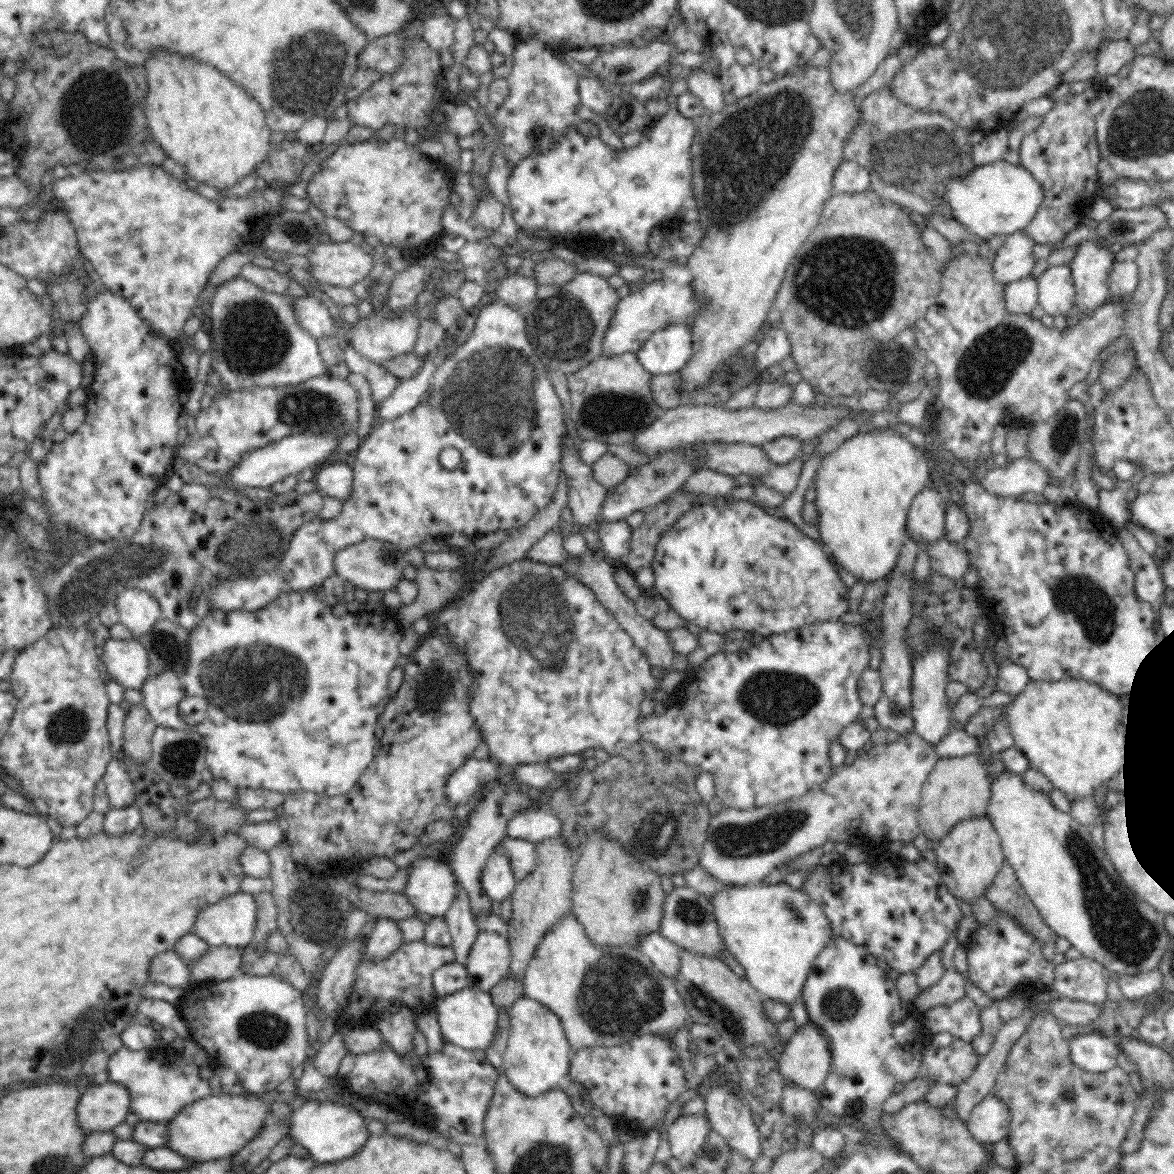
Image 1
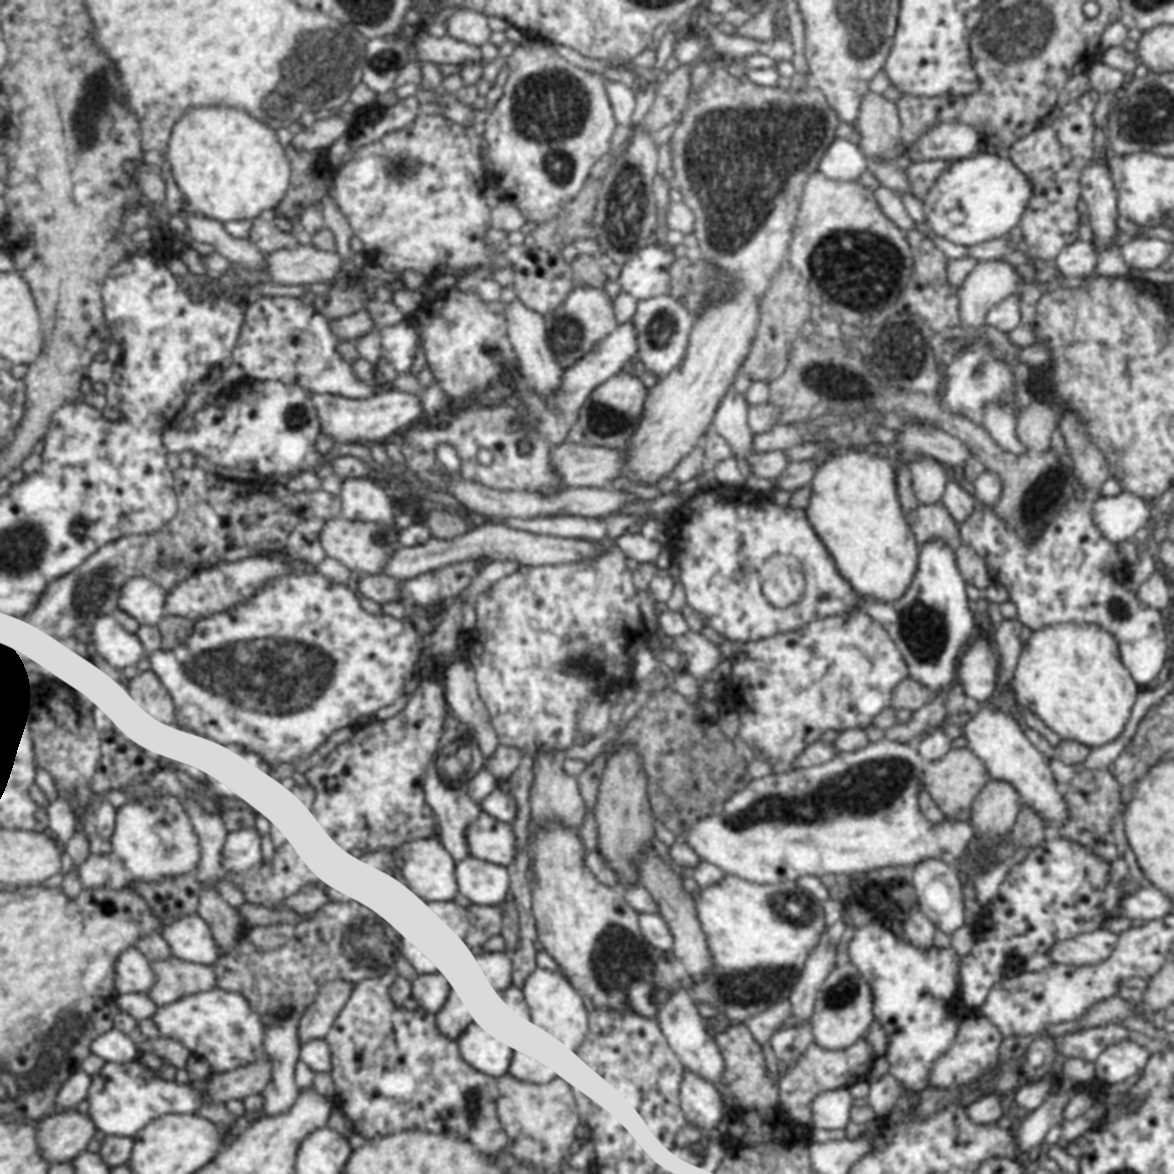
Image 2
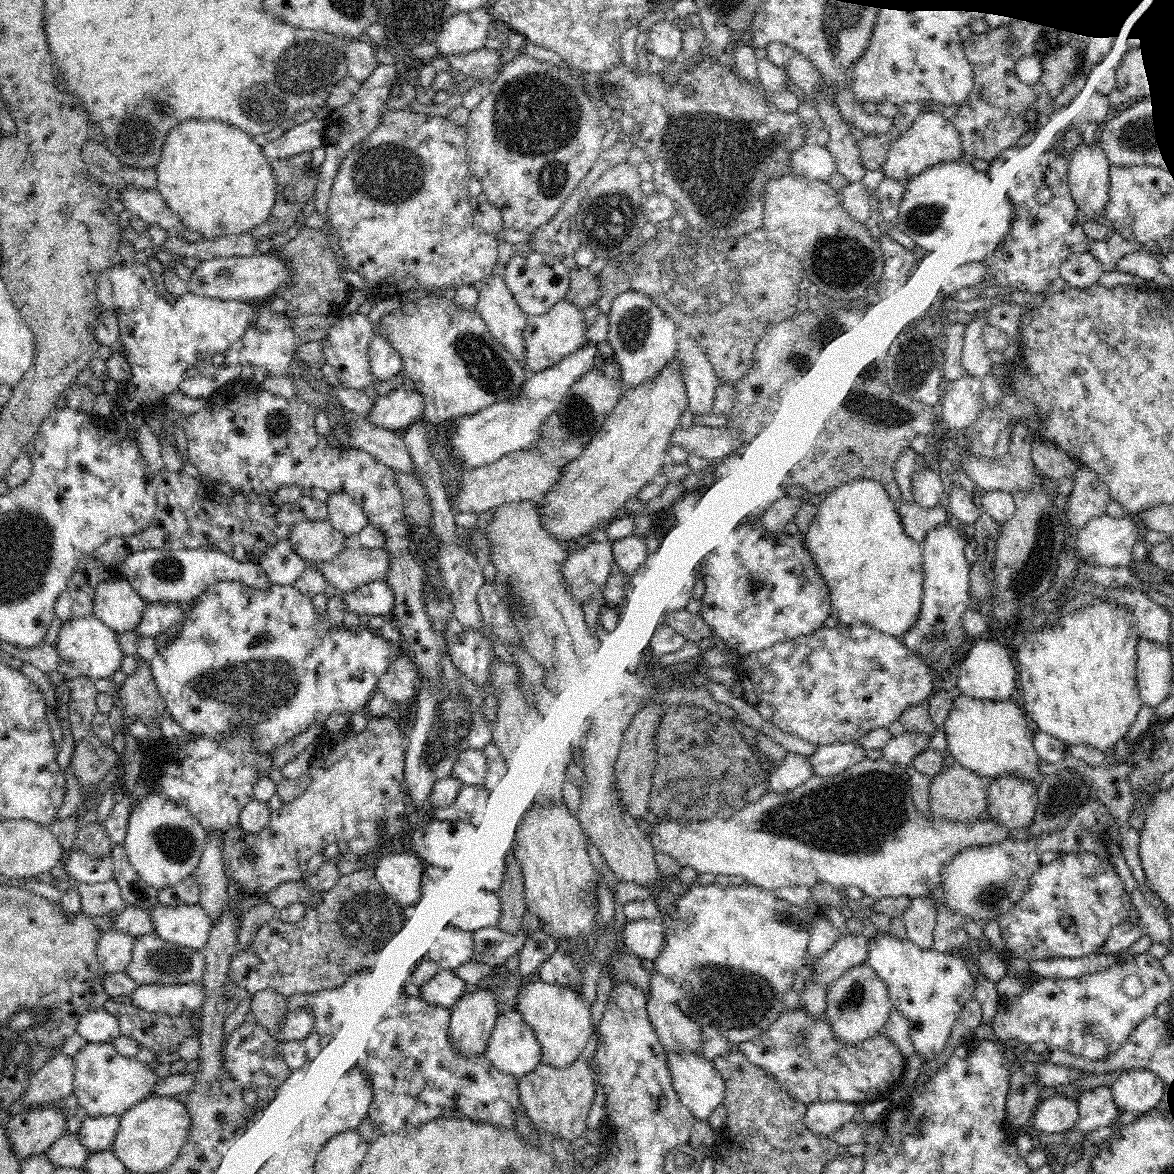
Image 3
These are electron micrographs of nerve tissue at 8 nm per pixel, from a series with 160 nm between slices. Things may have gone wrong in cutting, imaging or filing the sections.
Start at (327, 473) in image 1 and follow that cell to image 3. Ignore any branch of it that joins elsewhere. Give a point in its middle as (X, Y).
(344, 514)

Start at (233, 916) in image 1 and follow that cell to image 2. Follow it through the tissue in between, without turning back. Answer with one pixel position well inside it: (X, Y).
(191, 937)

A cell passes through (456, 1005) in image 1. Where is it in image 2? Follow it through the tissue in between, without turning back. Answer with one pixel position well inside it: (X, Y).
(487, 1045)

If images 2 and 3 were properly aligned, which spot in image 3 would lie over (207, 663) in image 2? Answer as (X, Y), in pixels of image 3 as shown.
(194, 672)

